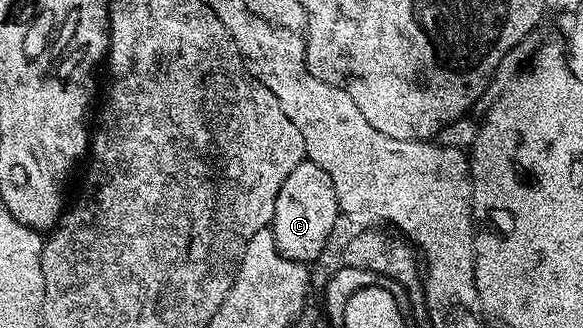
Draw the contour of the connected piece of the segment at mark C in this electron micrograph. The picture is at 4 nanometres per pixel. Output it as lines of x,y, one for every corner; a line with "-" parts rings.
307,158
302,160
291,174
287,174
287,182
279,186
279,198
275,198
271,231
277,248
289,260
310,262
324,250
337,224
337,216
337,195
331,178
327,178
327,170
315,166

